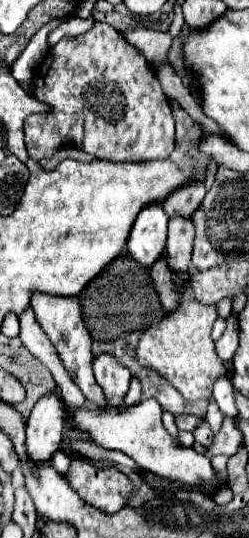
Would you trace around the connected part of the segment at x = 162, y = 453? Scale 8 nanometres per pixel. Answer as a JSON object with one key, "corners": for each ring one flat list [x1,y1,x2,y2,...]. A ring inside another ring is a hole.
{"corners":[[147,399,141,401,133,407,123,407,123,409,89,409,85,405,77,407,75,411,69,409,69,405,63,401,65,409,65,423,81,433,87,435,89,441,95,445,101,445,105,449,117,449,123,451,125,455,133,457,135,463,151,471,159,477,167,477,171,481,179,481,183,485,199,485,201,481,211,481,215,477,211,461,197,453,193,447,183,447,177,437,171,437,167,429,161,423,161,405,157,399]]}

